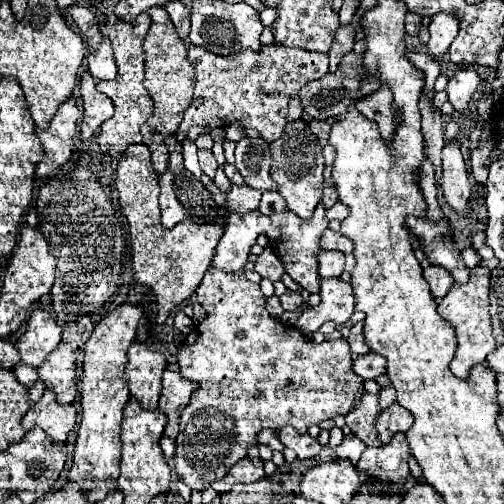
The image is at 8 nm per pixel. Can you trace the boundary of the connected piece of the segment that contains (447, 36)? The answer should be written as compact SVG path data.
M439 12L439 14L431 16L429 32L431 32L431 40L427 44L429 54L431 56L445 56L451 42L455 40L455 36L459 32L459 20L453 14Z

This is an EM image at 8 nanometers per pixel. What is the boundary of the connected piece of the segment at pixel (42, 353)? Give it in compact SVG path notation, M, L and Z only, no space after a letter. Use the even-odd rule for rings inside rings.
M35 310L25 326L23 336L15 344L20 361L12 369L21 384L33 384L38 380L37 367L45 356L61 342L61 328L47 310Z

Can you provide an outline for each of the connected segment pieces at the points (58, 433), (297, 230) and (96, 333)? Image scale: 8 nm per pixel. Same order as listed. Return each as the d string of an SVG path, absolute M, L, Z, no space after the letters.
M45 388L41 400L23 416L23 428L31 430L33 426L39 426L57 444L63 444L67 440L67 434L75 426L75 420L77 420L75 406L59 404L55 392L51 388Z
M325 170L325 176L327 176L327 186L323 190L323 200L321 204L315 208L315 216L307 220L299 220L297 216L293 216L289 210L283 212L283 214L277 214L277 216L261 216L259 210L255 212L249 212L249 214L243 214L239 218L243 218L243 230L237 232L237 254L215 254L213 258L213 266L225 270L225 272L237 272L245 266L247 262L247 256L249 256L249 250L251 246L255 244L257 236L259 234L265 234L269 236L269 242L271 246L275 248L277 256L281 258L283 266L285 266L285 272L303 288L307 290L309 294L313 292L319 292L319 274L317 274L317 254L321 252L319 248L319 240L321 240L321 234L323 230L327 228L329 220L325 218L325 210L329 206L333 206L337 202L337 194L335 194L335 188L333 184L329 182L329 170Z
M121 304L103 316L95 330L91 332L85 344L85 360L83 360L83 374L81 374L81 426L75 440L73 464L69 470L69 482L81 484L89 502L99 502L105 498L113 488L117 488L119 478L119 460L121 460L121 420L123 408L129 400L129 386L125 376L127 366L127 350L135 338L139 318L143 310L135 304Z

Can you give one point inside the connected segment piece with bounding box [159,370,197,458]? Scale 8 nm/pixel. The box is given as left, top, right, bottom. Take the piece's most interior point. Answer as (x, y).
(176, 393)

